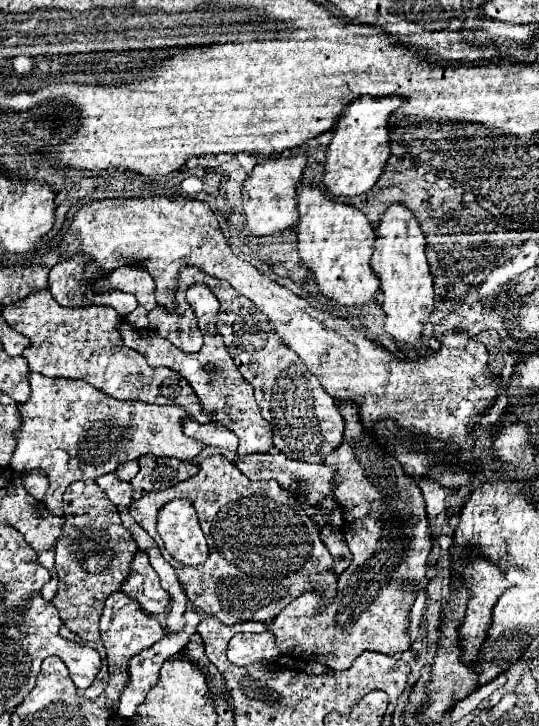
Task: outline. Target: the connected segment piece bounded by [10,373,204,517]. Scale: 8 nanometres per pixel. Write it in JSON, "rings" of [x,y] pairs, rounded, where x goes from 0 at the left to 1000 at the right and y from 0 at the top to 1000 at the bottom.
{"rings":[[[56,514],[56,533],[59,547],[56,552],[33,558],[37,574],[41,574],[41,591],[30,599],[33,613],[22,627],[19,643],[30,649],[56,649],[56,646],[78,646],[89,654],[93,674],[82,685],[82,696],[96,709],[115,712],[115,679],[122,671],[137,663],[152,660],[178,660],[186,654],[215,649],[219,640],[256,632],[263,627],[293,627],[293,629],[327,629],[327,632],[356,632],[364,629],[378,613],[367,607],[356,607],[338,596],[334,574],[345,572],[341,563],[330,563],[323,558],[297,561],[297,558],[275,558],[275,555],[241,555],[241,552],[219,552],[200,547],[197,541],[182,539],[178,533],[167,533],[160,525],[148,522],[96,522],[74,514]]]}

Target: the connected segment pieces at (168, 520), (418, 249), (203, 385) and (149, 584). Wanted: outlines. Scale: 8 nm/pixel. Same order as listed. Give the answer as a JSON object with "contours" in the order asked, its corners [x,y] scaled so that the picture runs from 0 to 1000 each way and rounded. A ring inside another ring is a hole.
{"contours":[[[[323,687],[323,690],[312,690],[308,696],[301,696],[293,701],[293,734],[304,745],[304,753],[308,759],[338,778],[375,778],[382,770],[386,770],[386,753],[382,753],[382,742],[378,742],[378,734],[371,729],[371,720],[367,720],[367,709],[364,709],[364,701],[356,693],[341,693],[341,687]]],[[[727,282],[709,296],[698,315],[698,335],[690,348],[690,371],[705,384],[705,398],[712,406],[716,445],[712,456],[731,464],[731,470],[768,478],[783,470],[783,456],[801,434],[801,379],[790,360],[790,332],[772,299],[750,282]]],[[[382,393],[353,395],[345,404],[345,412],[367,439],[375,461],[378,461],[378,475],[367,486],[341,486],[330,478],[312,475],[312,470],[301,470],[301,464],[275,459],[275,453],[249,453],[245,448],[223,445],[219,456],[230,467],[230,475],[256,486],[267,486],[275,503],[315,506],[319,511],[334,514],[353,528],[353,533],[360,536],[360,541],[367,544],[367,550],[375,555],[378,569],[390,572],[390,580],[427,591],[445,605],[438,632],[453,632],[456,627],[468,627],[468,624],[497,624],[508,616],[505,588],[486,577],[479,555],[471,550],[468,530],[438,508],[430,492],[423,489],[423,483],[416,478],[408,459],[401,456],[401,442],[404,442],[404,428],[408,428],[404,412],[393,406],[393,401]]],[[[256,762],[249,767],[249,773],[241,775],[241,795],[230,800],[226,814],[252,825],[260,831],[260,836],[271,844],[308,844],[308,839],[315,836],[315,820],[297,809],[293,792],[286,789],[282,778],[275,775],[271,762]]]]}

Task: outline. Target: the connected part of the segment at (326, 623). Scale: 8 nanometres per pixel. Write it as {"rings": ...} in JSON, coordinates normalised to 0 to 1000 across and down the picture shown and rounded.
{"rings":[[[631,558],[631,569],[642,580],[642,607],[631,613],[631,618],[612,624],[612,629],[605,629],[601,638],[623,646],[616,663],[616,682],[623,685],[635,701],[635,731],[657,770],[653,778],[627,792],[620,831],[609,833],[594,814],[571,814],[545,825],[538,833],[531,833],[501,861],[516,883],[516,891],[523,894],[523,902],[560,910],[586,910],[627,924],[646,921],[657,913],[657,908],[675,897],[701,897],[731,905],[735,899],[761,894],[761,880],[753,875],[757,842],[772,820],[787,814],[794,806],[790,784],[794,764],[801,759],[801,740],[794,734],[798,723],[779,671],[764,657],[753,660],[753,654],[746,652],[746,640],[738,640],[738,635],[724,632],[712,624],[701,624],[701,610],[690,610],[686,599],[672,591],[672,585],[664,585],[664,566],[657,563],[657,558]]]}

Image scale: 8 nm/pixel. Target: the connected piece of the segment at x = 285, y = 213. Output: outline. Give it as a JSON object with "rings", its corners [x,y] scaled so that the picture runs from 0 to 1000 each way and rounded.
{"rings":[[[512,216],[512,219],[490,219],[479,225],[468,236],[468,241],[453,252],[453,291],[456,291],[456,307],[468,313],[468,324],[508,324],[516,318],[542,315],[553,304],[549,291],[549,260],[560,244],[568,227],[568,216]]]}

